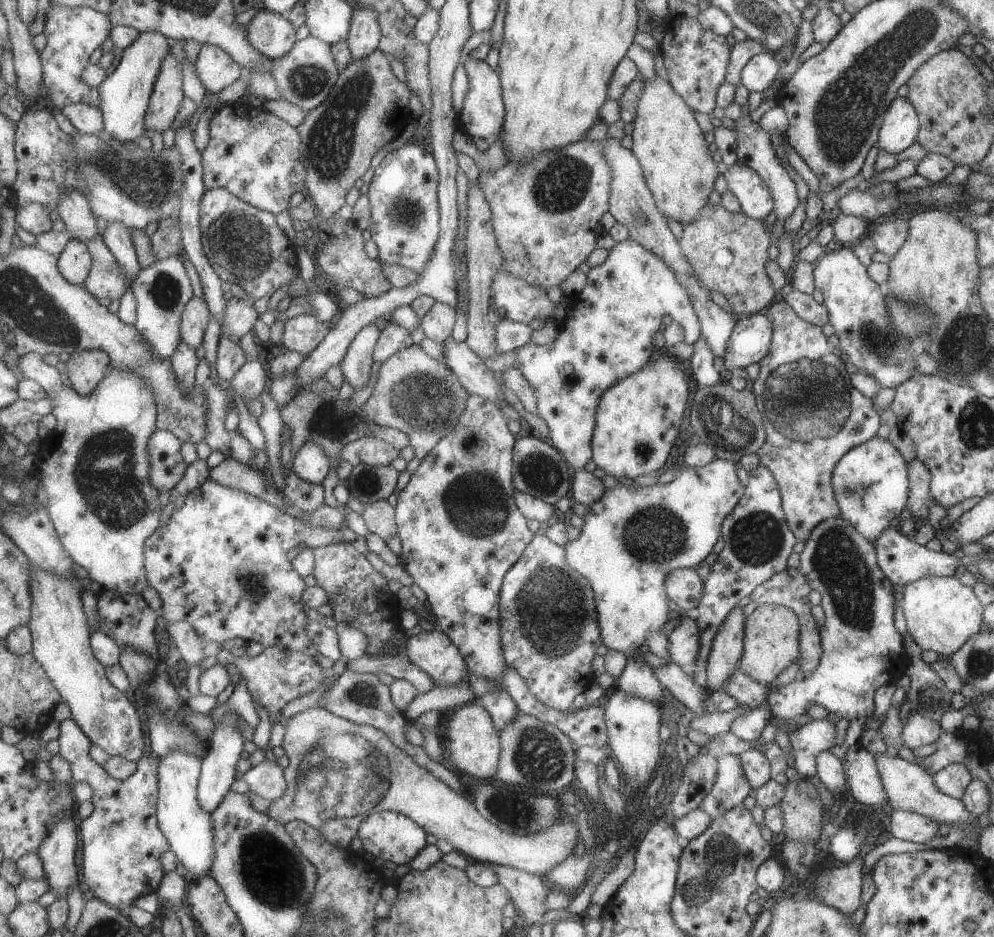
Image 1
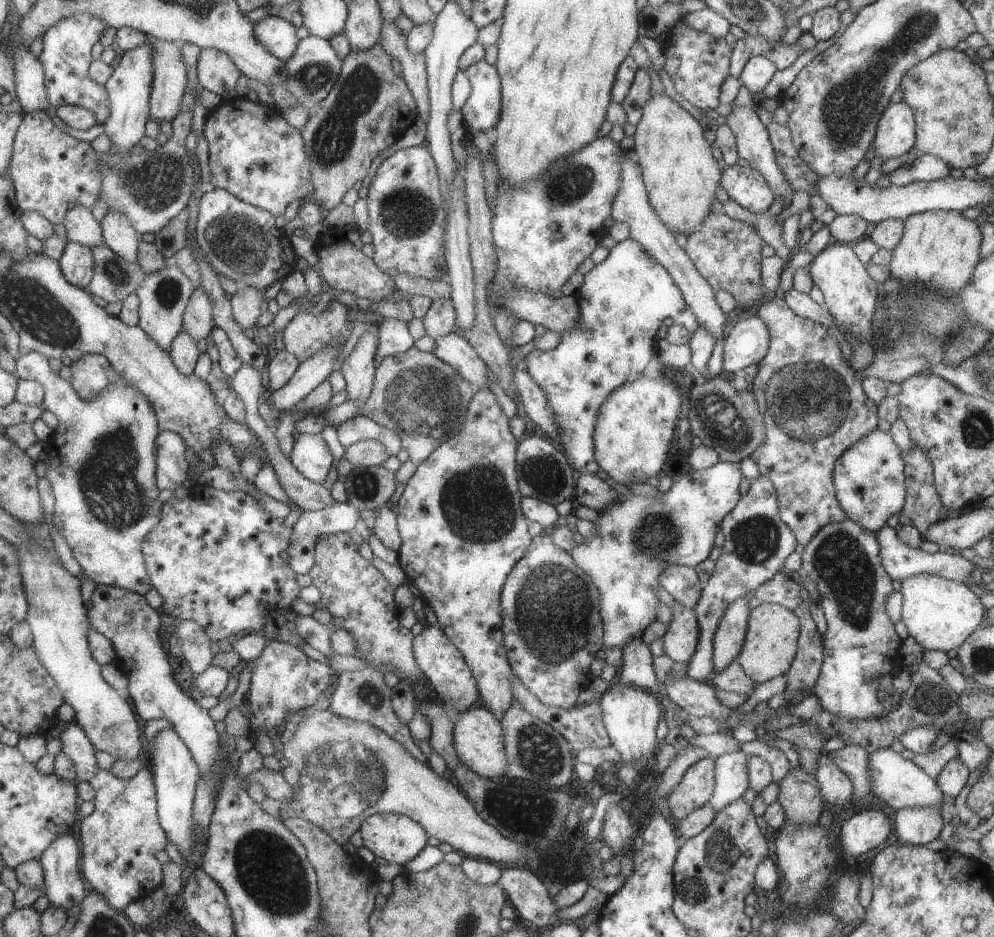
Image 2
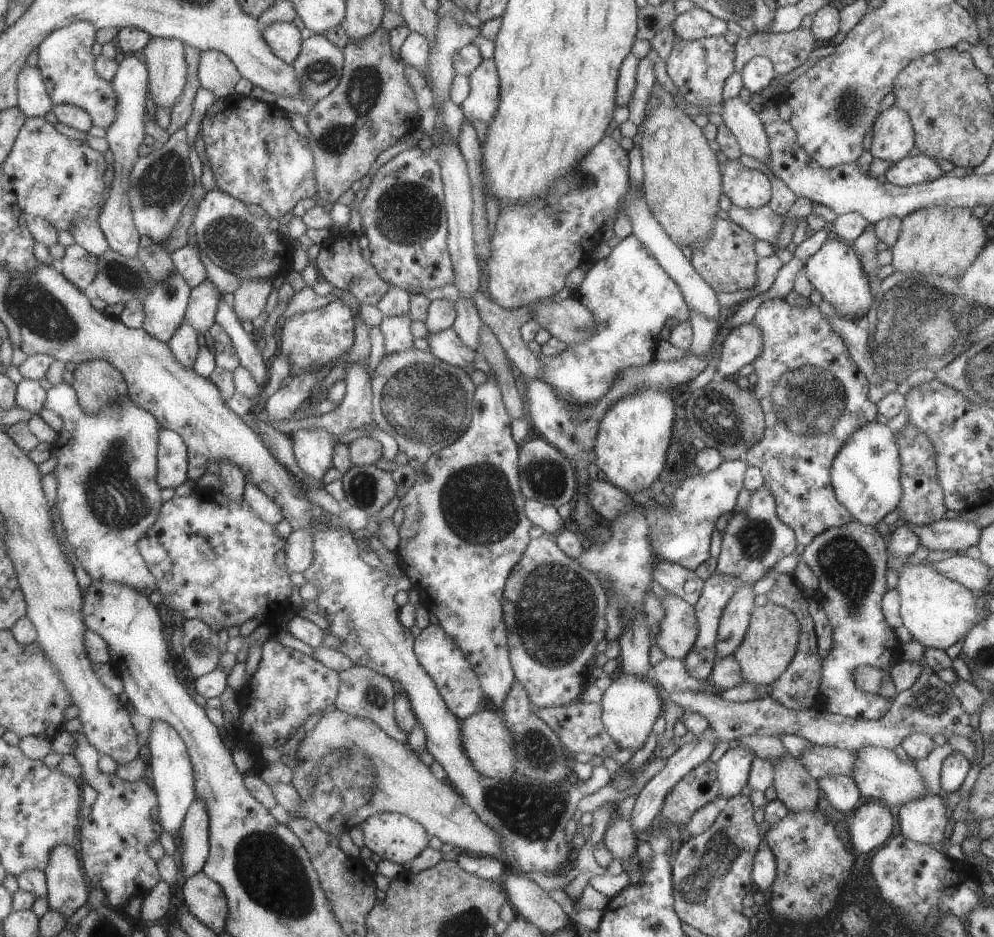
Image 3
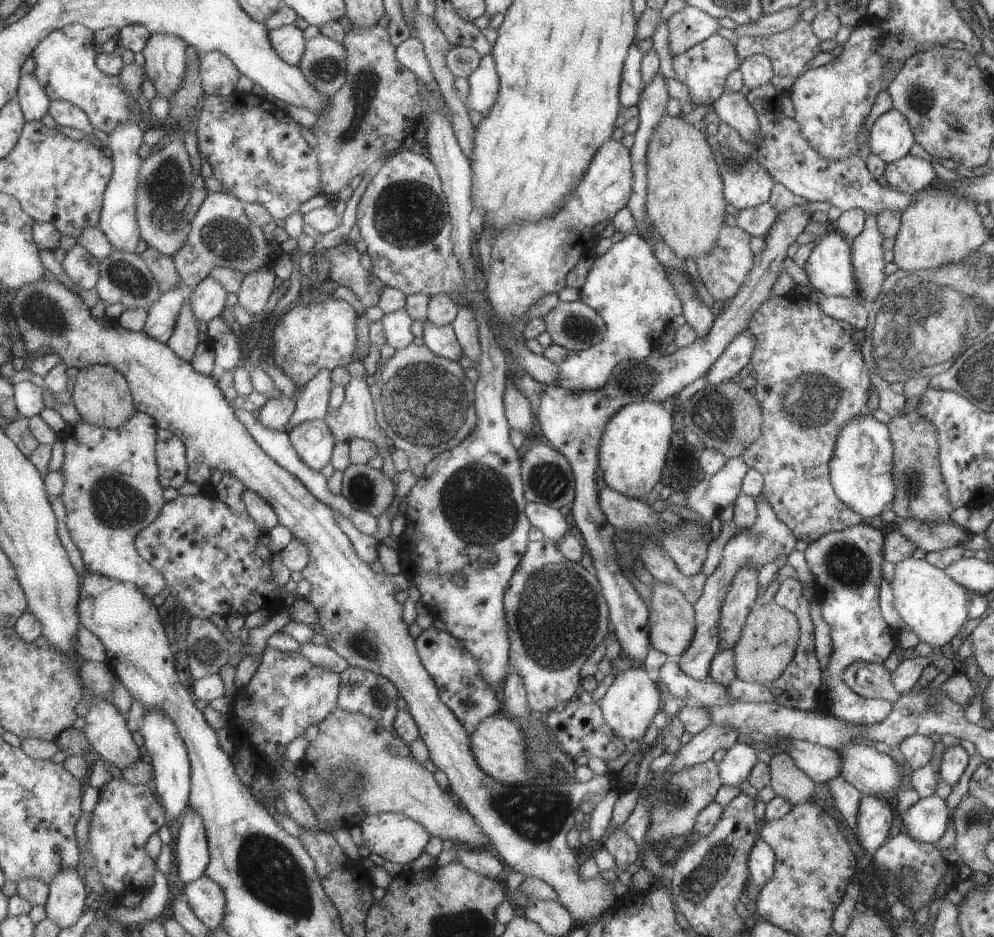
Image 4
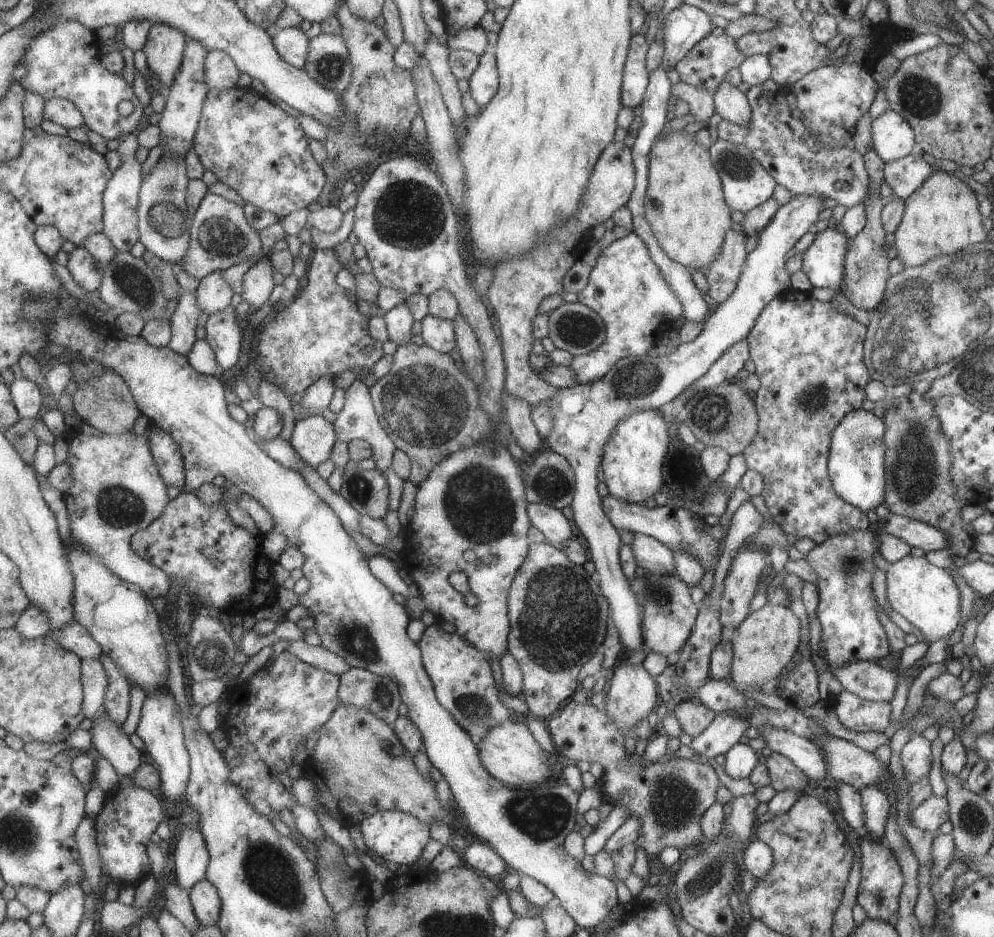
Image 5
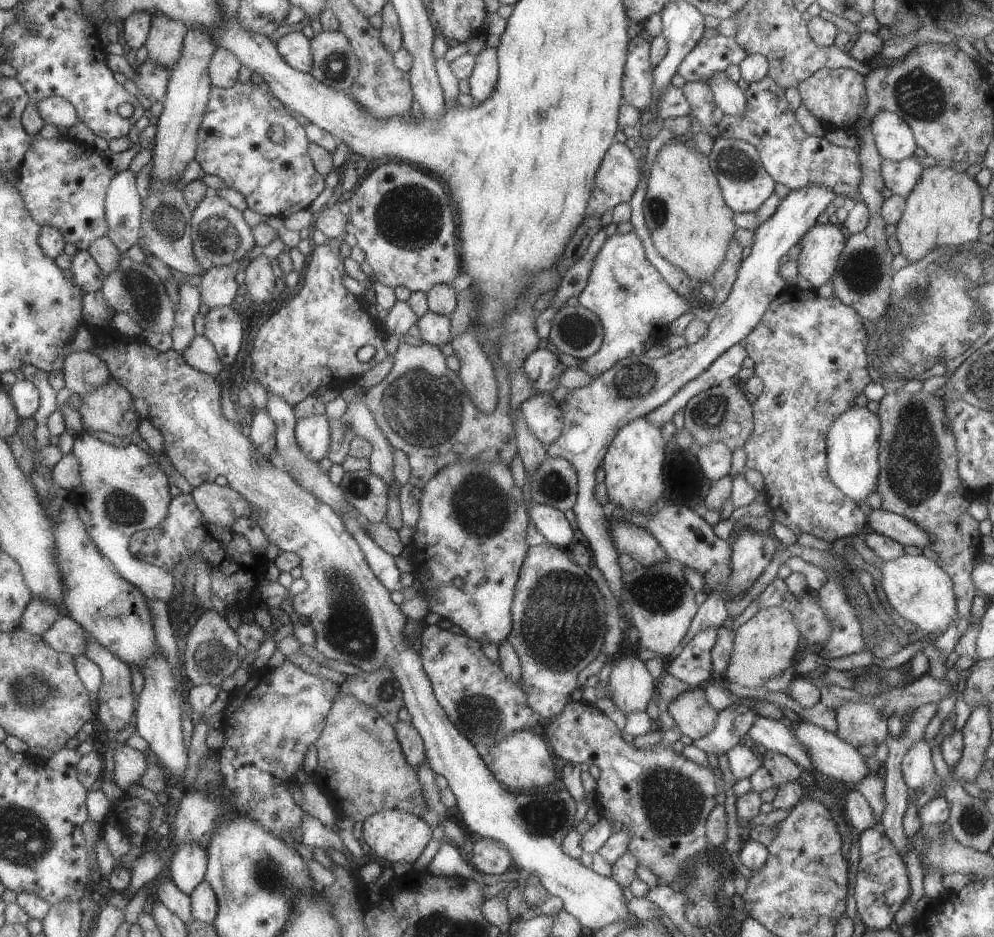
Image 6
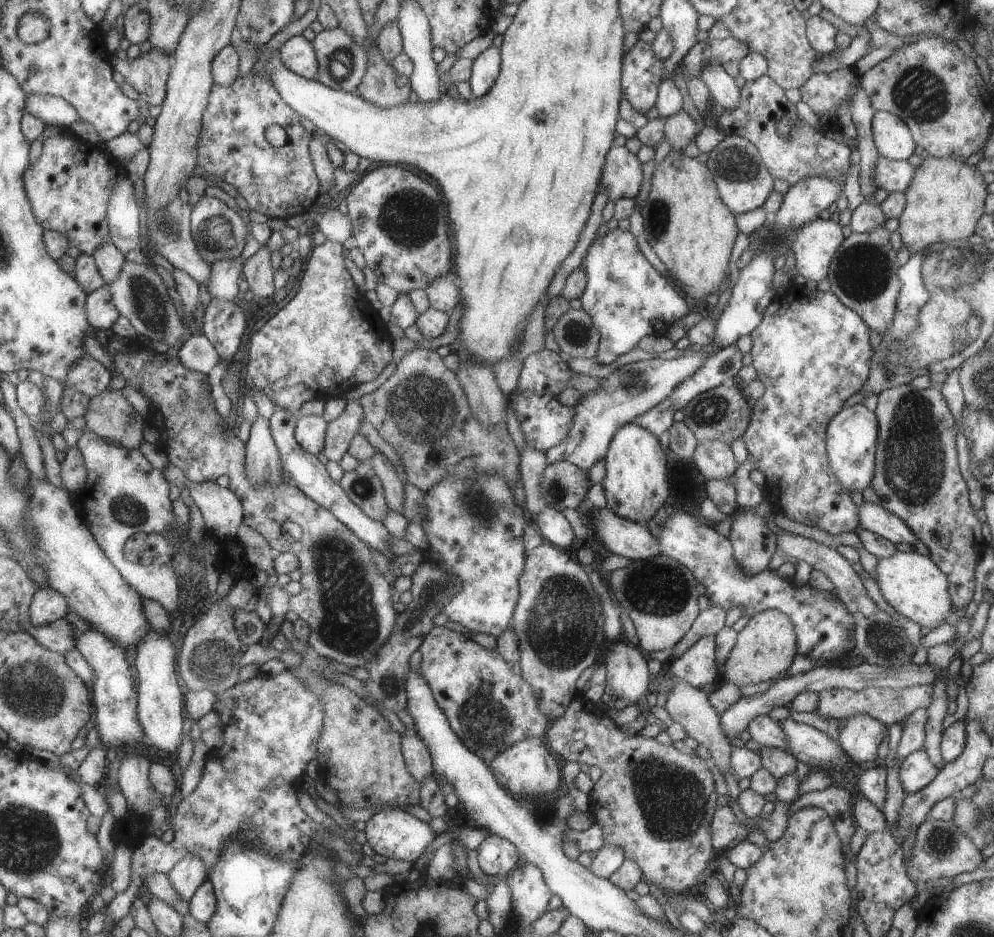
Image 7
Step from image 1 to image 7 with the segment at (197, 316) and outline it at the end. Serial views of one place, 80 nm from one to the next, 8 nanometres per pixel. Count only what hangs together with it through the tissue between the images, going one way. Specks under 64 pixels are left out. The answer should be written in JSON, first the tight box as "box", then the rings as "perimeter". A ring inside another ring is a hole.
{"box":[205,260,245,302],"perimeter":[[[219,260],[213,265],[211,278],[205,284],[212,298],[231,302],[239,294],[241,274],[244,274],[245,260]]]}

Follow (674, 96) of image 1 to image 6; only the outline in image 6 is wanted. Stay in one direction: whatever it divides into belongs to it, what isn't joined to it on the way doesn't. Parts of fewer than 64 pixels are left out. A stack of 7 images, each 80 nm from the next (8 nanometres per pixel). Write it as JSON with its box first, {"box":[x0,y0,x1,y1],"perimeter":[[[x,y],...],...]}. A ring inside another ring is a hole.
{"box":[642,140,736,284],"perimeter":[[[673,140],[657,149],[642,203],[653,247],[666,262],[683,270],[695,284],[709,283],[736,230],[732,222],[733,212],[724,204],[708,156],[688,144]]]}

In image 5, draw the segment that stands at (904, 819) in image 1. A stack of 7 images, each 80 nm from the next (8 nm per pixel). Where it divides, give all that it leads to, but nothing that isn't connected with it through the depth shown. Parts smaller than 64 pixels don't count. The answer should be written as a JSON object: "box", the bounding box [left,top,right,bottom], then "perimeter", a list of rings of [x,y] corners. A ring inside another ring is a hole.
{"box":[911,795,948,835],"perimeter":[[[932,795],[911,810],[911,824],[937,835],[938,828],[948,820],[948,803],[944,797]]]}

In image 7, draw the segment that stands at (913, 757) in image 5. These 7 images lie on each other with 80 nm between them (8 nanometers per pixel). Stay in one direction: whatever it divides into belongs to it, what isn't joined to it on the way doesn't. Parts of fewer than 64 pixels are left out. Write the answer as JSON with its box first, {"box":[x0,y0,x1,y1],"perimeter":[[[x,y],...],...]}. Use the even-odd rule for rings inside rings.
{"box":[899,749,937,793],"perimeter":[[[923,749],[906,755],[899,766],[899,782],[901,782],[901,788],[907,793],[918,792],[937,774],[937,768],[929,761]]]}

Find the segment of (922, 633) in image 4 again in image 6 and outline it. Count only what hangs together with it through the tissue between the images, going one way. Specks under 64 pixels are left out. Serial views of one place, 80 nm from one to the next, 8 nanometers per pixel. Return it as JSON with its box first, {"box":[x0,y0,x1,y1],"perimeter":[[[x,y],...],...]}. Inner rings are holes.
{"box":[878,553,958,636],"perimeter":[[[903,553],[899,558],[883,561],[878,569],[881,573],[881,590],[891,609],[914,624],[916,629],[926,632],[926,635],[937,636],[956,620],[958,613],[951,578],[923,554],[909,556]]]}

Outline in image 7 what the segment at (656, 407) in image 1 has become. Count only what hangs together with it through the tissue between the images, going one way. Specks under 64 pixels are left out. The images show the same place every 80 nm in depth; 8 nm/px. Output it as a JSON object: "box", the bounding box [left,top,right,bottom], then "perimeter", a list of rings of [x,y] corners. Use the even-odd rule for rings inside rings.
{"box":[601,424,669,525],"perimeter":[[[625,424],[615,432],[604,460],[605,477],[601,487],[606,508],[620,518],[645,525],[669,496],[665,454],[657,436],[635,424]]]}

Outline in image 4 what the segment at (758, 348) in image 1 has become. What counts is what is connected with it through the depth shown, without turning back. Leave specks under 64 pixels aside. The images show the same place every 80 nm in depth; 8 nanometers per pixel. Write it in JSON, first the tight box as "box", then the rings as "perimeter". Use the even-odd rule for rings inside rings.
{"box":[704,329,755,385],"perimeter":[[[748,329],[741,330],[721,352],[721,356],[713,362],[704,375],[707,384],[717,385],[722,381],[731,381],[738,373],[747,367],[755,347],[755,338]]]}

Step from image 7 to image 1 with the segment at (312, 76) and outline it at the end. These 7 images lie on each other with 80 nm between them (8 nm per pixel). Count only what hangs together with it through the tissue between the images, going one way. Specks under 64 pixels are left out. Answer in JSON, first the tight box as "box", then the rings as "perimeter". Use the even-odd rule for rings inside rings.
{"box":[247,9,297,59],"perimeter":[[[263,9],[247,26],[248,39],[266,57],[278,59],[297,44],[297,28],[282,14]]]}

